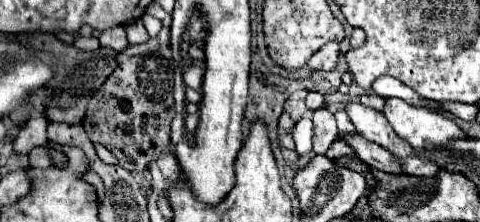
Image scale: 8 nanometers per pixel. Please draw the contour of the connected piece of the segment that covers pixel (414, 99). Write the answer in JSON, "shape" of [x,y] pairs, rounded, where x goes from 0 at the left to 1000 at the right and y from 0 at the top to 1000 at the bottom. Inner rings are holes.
{"shape":[[[790,347],[781,374],[777,374],[777,410],[798,437],[798,446],[810,446],[810,437],[831,437],[865,482],[898,482],[902,500],[915,500],[915,464],[898,455],[898,446],[885,446],[877,437],[873,419],[865,419],[856,392],[840,383],[831,356],[819,356],[819,347]]]}

